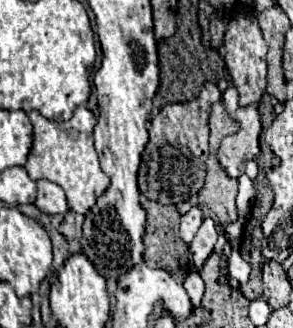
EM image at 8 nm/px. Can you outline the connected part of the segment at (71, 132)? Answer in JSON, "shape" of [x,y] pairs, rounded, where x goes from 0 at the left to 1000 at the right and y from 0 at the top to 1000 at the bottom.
{"shape":[[[273,320],[246,363],[191,375],[171,363],[150,363],[130,338],[96,345],[109,381],[116,381],[116,442],[102,460],[102,479],[89,491],[89,521],[96,534],[130,552],[130,546],[164,546],[191,564],[205,564],[225,582],[225,607],[246,643],[300,643],[334,595],[375,564],[369,534],[341,515],[334,497],[334,466],[321,454],[321,424],[314,399],[328,381],[328,357],[294,320]]]}

